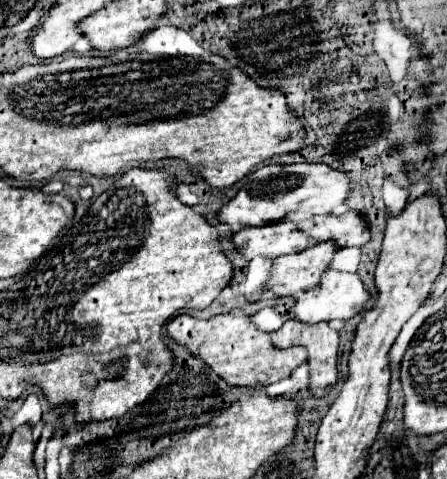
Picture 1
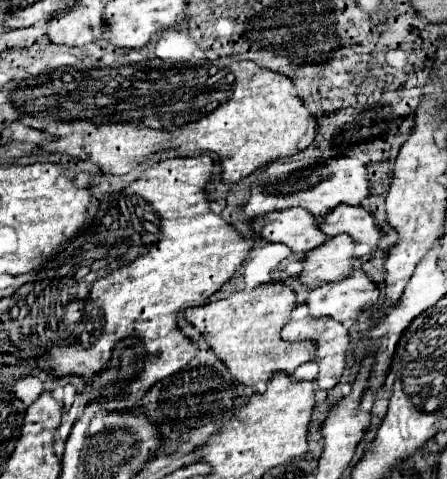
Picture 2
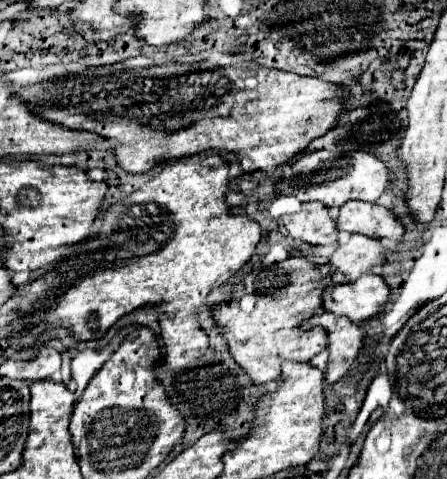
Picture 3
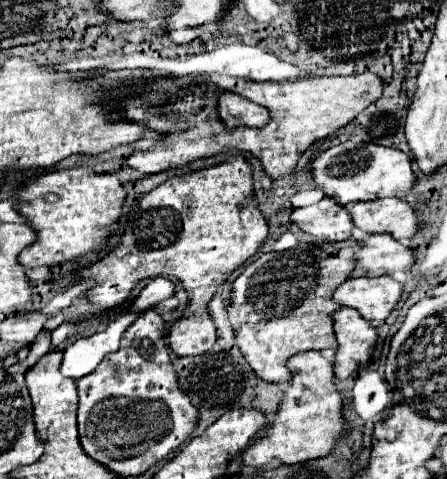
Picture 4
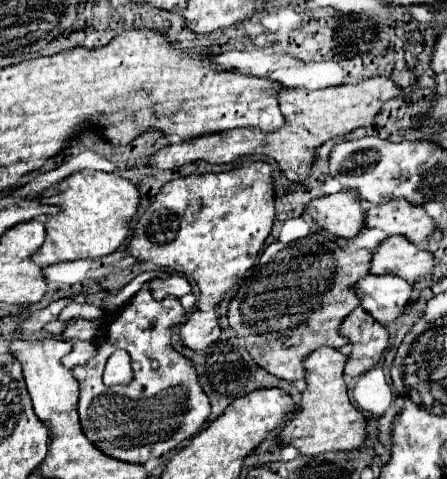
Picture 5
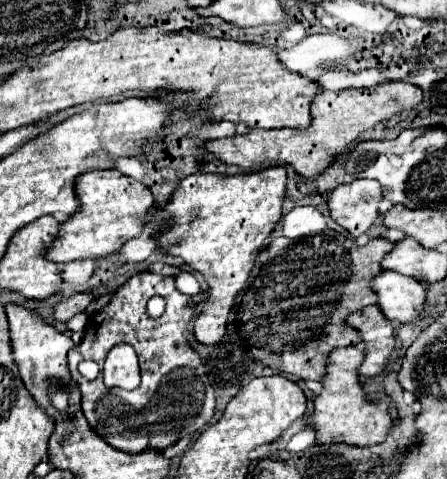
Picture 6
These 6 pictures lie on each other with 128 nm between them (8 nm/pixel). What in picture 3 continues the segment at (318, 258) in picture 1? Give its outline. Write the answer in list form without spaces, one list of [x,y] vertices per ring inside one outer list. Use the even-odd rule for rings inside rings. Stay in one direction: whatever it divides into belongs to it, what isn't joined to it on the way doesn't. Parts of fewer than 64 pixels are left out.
[[[352,234],[346,244],[340,244],[330,256],[330,268],[334,284],[346,284],[362,274],[372,272],[374,266],[384,266],[388,262],[386,248],[382,240]]]

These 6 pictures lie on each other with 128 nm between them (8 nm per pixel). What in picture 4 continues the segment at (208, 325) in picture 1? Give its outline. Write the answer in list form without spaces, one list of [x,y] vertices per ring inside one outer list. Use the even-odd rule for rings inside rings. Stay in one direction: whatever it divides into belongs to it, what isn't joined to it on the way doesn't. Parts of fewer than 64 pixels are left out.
[[[312,244],[302,246],[302,266],[298,268],[300,270],[288,270],[288,266],[282,266],[280,302],[268,302],[262,298],[262,310],[280,312],[280,316],[264,316],[264,312],[256,312],[256,308],[248,308],[248,304],[244,304],[244,308],[236,308],[236,312],[228,312],[242,356],[262,380],[276,384],[286,384],[290,380],[286,360],[290,360],[294,354],[324,348],[336,350],[332,316],[340,306],[332,300],[332,292],[352,274],[356,260],[342,260],[340,256],[326,254],[322,248]]]

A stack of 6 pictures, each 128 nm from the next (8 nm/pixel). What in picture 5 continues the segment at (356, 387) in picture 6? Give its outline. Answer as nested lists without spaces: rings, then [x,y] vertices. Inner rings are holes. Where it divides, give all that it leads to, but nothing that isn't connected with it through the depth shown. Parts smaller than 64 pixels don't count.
[[[322,346],[306,358],[306,382],[308,388],[302,394],[302,404],[296,416],[282,428],[280,438],[288,444],[294,444],[302,454],[316,456],[330,450],[356,450],[368,440],[370,420],[350,402],[348,386],[344,380],[344,364],[348,356],[338,348]]]

